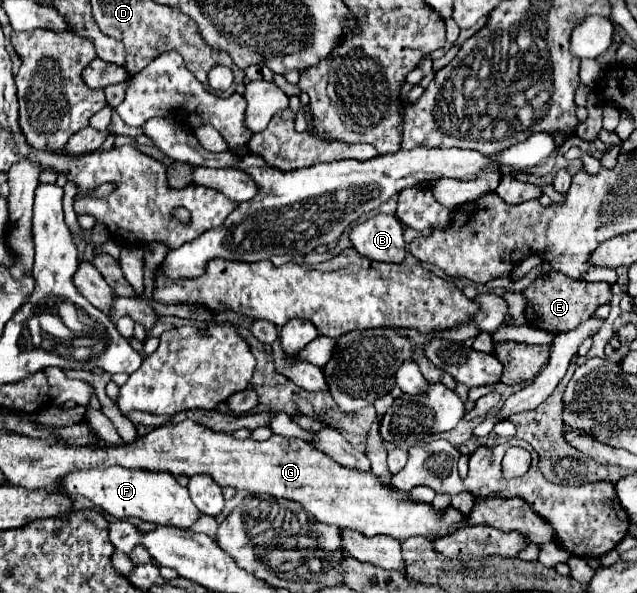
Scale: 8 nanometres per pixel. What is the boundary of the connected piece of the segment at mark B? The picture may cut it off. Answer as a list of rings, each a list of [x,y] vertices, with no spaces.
[[[375,215],[351,229],[353,247],[371,261],[401,263],[405,259],[403,227],[393,215]]]

